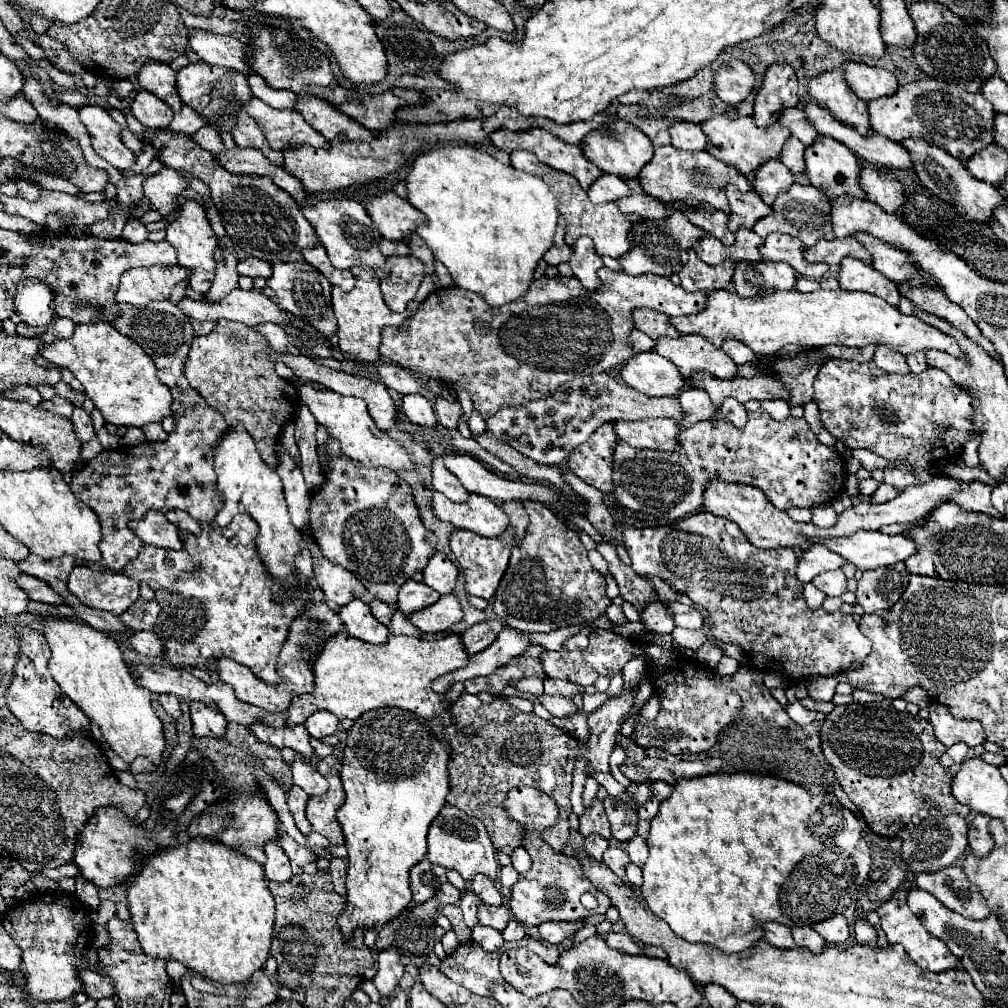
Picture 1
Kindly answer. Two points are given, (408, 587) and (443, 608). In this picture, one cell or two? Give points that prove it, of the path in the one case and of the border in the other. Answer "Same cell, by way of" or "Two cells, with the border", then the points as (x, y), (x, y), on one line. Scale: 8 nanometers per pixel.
Two cells, with the border (409, 619), (411, 614), (420, 612), (423, 608), (435, 604), (439, 600), (440, 595)

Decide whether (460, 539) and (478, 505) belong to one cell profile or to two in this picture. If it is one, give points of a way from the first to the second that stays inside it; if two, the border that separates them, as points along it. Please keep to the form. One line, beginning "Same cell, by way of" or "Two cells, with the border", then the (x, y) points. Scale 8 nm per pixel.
Two cells, with the border (456, 529), (470, 530), (479, 534), (479, 536), (486, 536), (487, 538), (500, 536), (510, 524), (510, 518), (500, 507), (500, 504)

